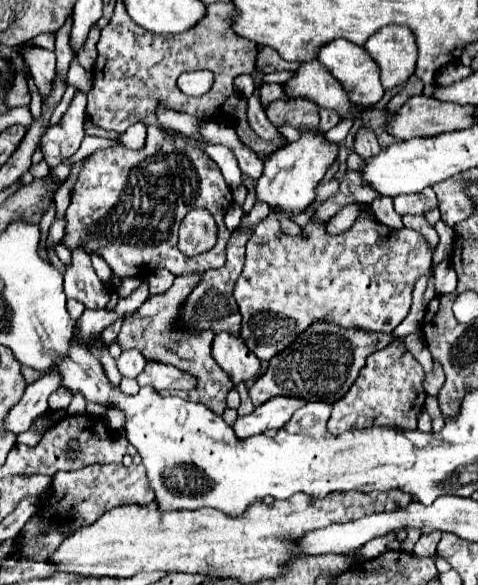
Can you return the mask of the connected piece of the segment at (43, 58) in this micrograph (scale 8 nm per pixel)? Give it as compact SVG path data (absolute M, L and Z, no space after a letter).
M26 48L24 60L30 66L32 80L40 92L40 96L46 100L52 92L52 84L56 80L56 56L50 50L44 48Z

